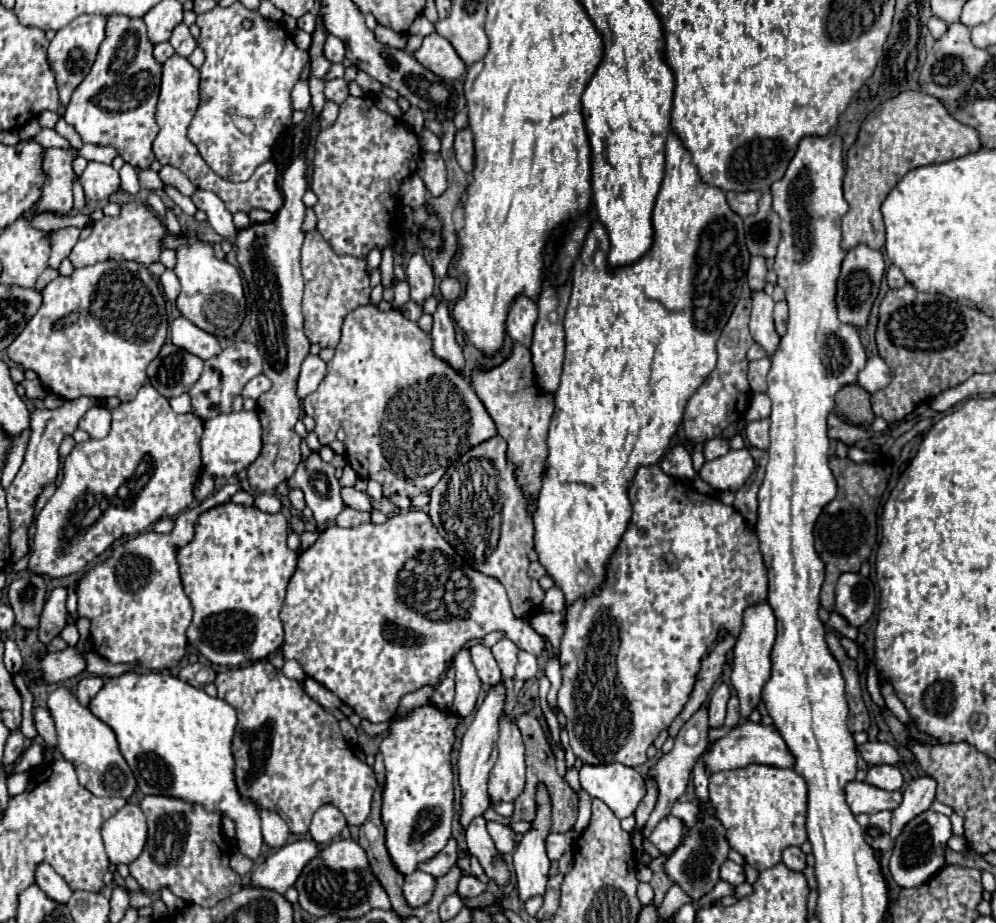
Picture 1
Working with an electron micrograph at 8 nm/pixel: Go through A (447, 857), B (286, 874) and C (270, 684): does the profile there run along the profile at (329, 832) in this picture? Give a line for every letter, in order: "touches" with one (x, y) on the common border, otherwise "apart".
A: apart
B: touches (317, 841)
C: touches (335, 807)

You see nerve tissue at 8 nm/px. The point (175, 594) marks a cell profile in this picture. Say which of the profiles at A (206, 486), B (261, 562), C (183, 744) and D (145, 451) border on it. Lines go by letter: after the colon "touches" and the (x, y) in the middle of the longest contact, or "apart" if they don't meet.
A: touches (206, 497)
B: touches (179, 567)
C: touches (157, 670)
D: touches (184, 511)

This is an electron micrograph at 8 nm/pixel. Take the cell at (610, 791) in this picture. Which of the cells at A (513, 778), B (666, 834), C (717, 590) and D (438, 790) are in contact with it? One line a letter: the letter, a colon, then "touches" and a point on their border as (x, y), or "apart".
A: apart
B: apart
C: touches (608, 763)
D: apart

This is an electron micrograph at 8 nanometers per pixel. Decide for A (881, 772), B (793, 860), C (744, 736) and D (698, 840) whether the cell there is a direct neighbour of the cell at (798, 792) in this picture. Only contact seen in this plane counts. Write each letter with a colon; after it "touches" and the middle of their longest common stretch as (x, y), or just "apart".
A: apart
B: touches (788, 847)
C: touches (752, 763)
D: touches (721, 821)

